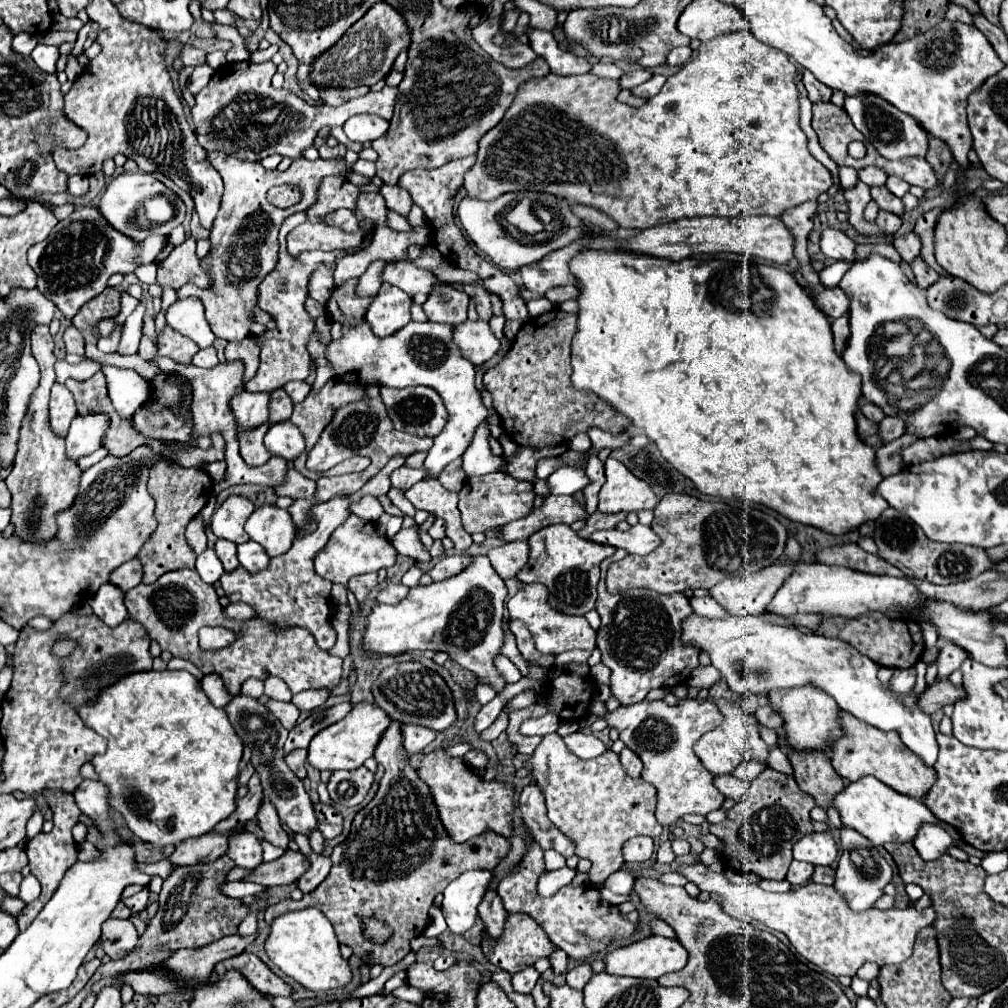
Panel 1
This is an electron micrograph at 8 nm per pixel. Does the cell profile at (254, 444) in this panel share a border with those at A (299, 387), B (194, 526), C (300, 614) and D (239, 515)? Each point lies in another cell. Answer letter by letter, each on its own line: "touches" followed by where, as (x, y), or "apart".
A: apart
B: apart
C: apart
D: apart

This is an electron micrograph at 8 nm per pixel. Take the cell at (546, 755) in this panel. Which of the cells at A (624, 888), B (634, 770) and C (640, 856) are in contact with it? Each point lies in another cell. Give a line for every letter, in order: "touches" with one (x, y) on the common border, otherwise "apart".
A: touches (610, 876)
B: touches (626, 770)
C: touches (632, 838)

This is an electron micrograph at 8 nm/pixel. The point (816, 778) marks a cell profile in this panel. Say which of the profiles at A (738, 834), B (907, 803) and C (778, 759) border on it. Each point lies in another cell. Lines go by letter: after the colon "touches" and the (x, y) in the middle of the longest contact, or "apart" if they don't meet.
A: touches (803, 790)
B: touches (837, 793)
C: touches (789, 762)

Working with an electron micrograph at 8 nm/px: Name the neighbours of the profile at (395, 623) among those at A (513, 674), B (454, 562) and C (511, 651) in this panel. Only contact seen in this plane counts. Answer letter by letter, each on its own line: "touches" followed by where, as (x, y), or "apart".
A: touches (499, 670)
B: touches (456, 574)
C: touches (503, 641)

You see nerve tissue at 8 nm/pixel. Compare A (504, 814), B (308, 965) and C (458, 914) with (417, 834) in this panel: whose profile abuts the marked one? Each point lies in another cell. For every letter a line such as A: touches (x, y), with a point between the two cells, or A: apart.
A: touches (441, 821)
B: touches (315, 908)
C: touches (464, 872)

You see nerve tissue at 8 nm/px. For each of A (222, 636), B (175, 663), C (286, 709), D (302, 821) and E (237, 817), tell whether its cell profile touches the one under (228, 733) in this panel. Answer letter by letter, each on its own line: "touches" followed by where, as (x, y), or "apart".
A: apart
B: touches (187, 671)
C: apart
D: touches (232, 726)
E: touches (228, 816)

